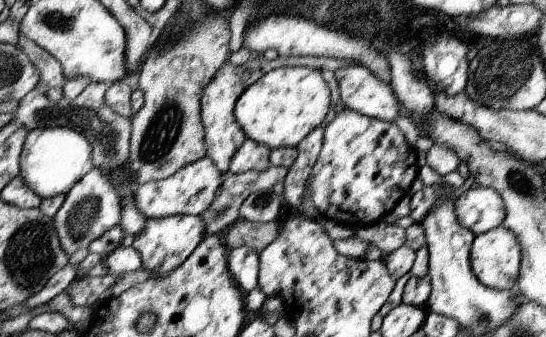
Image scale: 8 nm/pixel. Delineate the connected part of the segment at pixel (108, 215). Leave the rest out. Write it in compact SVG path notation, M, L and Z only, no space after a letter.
M93 168L67 192L65 202L55 214L54 224L58 230L62 250L70 256L78 250L89 248L91 242L97 241L107 230L120 225L121 216L121 196L113 188L109 175Z

